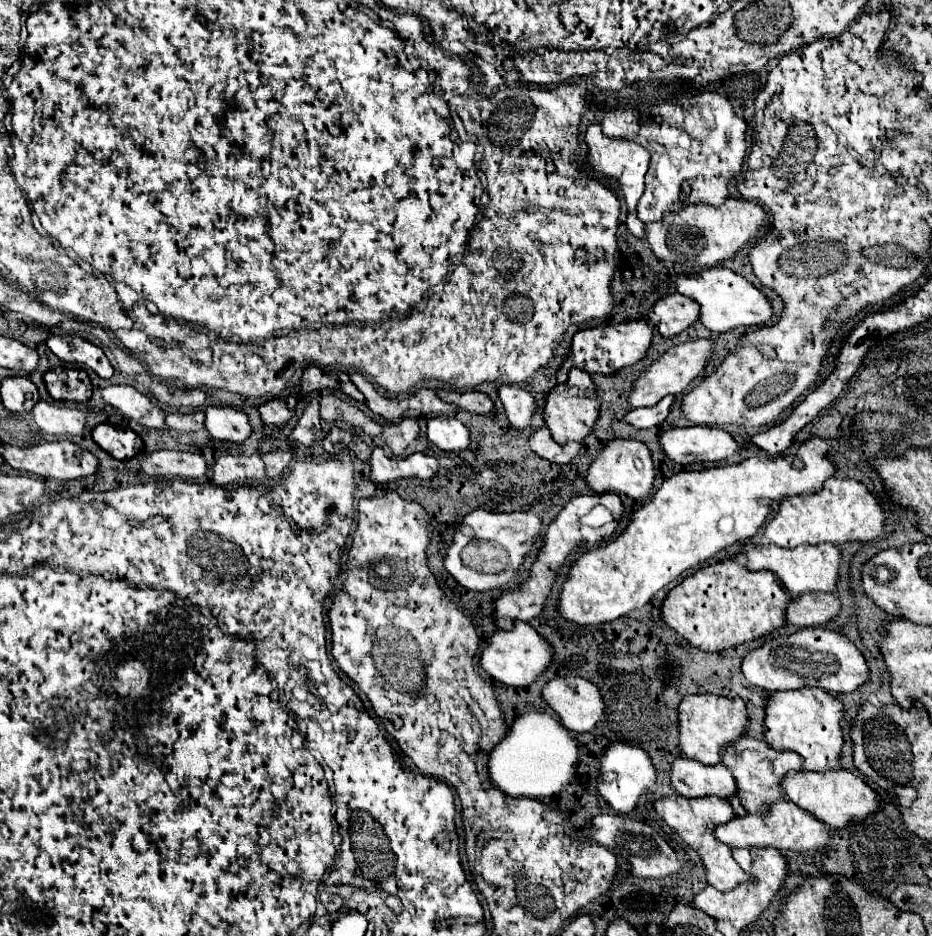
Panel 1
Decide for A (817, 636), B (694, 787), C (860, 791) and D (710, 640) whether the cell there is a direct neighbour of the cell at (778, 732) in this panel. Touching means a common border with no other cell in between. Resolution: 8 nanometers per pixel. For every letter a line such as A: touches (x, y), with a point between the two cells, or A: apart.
A: touches (803, 688)
B: apart
C: touches (820, 771)
D: apart

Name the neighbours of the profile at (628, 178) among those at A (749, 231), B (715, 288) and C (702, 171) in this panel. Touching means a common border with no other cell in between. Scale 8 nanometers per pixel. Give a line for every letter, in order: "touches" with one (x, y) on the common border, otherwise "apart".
A: touches (646, 231)
B: apart
C: touches (647, 166)

